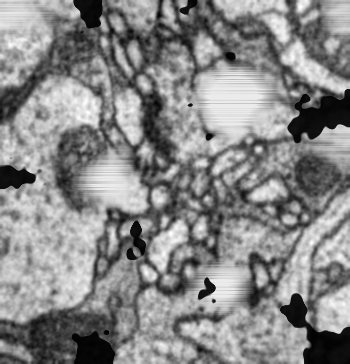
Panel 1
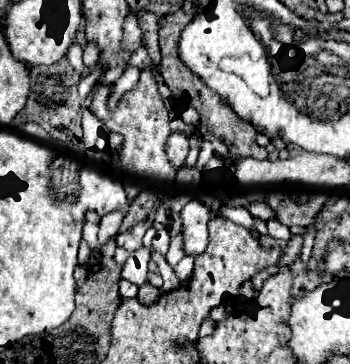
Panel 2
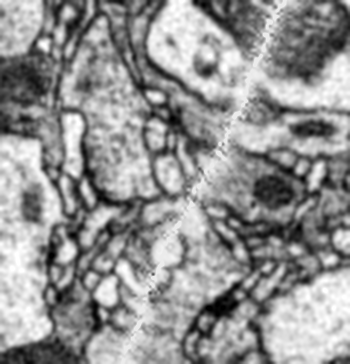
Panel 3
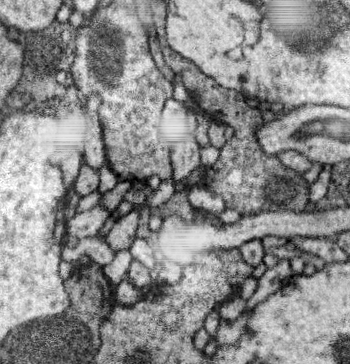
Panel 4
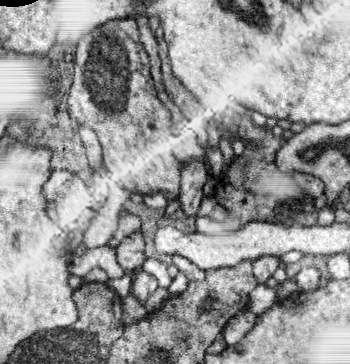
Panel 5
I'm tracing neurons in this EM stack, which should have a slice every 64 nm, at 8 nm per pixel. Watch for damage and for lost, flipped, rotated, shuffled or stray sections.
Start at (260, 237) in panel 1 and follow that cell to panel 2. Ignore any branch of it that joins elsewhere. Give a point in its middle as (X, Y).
(143, 358)

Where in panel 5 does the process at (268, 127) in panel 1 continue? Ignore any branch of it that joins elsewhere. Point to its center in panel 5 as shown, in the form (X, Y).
(343, 154)

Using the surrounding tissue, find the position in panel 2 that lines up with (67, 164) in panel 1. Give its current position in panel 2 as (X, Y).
(52, 172)

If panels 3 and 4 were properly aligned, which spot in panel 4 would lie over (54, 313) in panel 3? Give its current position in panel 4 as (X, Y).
(69, 287)

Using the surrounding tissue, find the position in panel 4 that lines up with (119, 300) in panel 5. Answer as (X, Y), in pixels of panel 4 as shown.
(107, 288)

